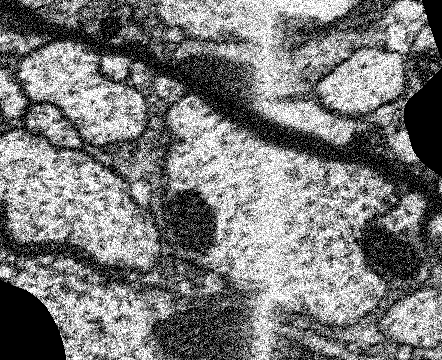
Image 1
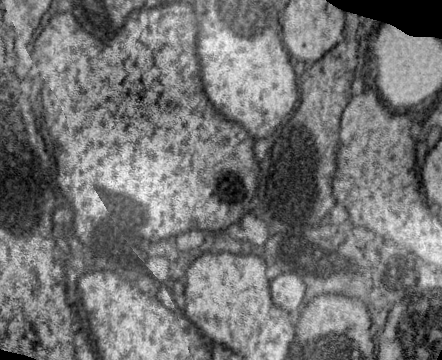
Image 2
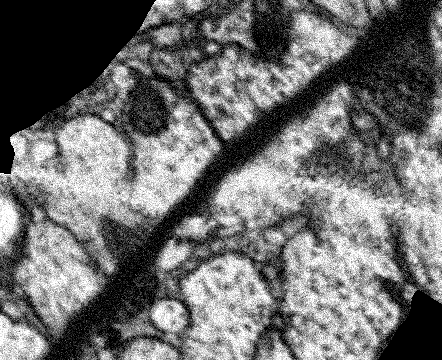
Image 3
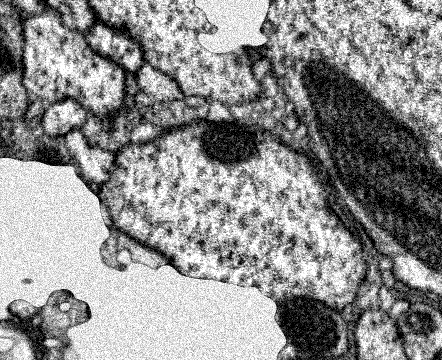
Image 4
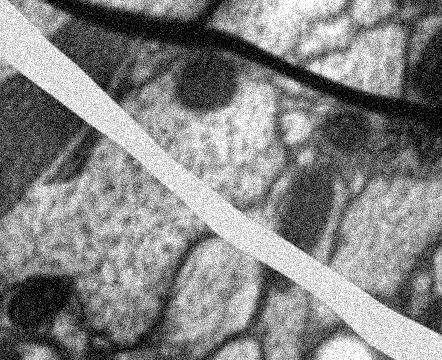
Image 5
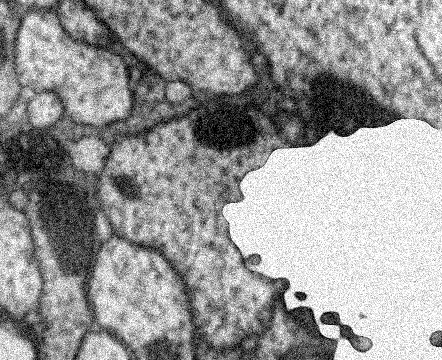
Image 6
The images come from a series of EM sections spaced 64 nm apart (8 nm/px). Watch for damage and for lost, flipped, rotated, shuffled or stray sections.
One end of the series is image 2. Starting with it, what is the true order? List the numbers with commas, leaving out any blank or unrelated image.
2, 3, 6, 1, 5, 4

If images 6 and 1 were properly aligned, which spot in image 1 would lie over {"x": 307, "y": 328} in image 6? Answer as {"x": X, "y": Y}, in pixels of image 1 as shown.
{"x": 410, "y": 251}

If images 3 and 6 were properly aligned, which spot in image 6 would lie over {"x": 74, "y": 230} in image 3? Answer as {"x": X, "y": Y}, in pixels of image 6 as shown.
{"x": 48, "y": 287}

